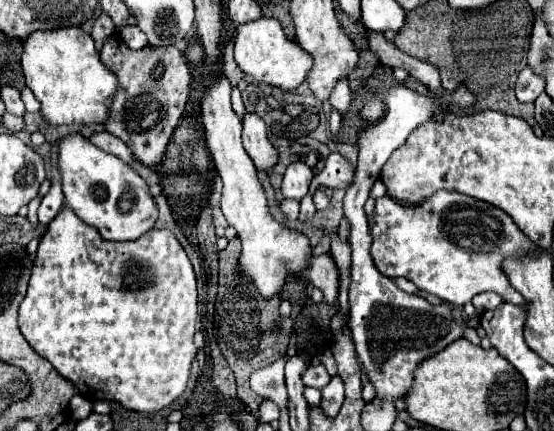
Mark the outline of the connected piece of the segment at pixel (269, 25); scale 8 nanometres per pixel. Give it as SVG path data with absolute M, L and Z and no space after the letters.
M268 17L238 25L234 37L234 59L246 75L254 77L260 83L280 87L284 91L296 89L306 79L306 73L310 71L310 55L306 55L306 51L298 43L288 41L284 37L280 23Z

